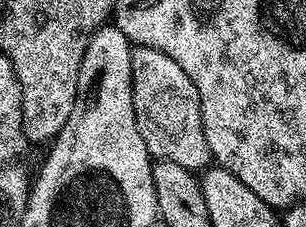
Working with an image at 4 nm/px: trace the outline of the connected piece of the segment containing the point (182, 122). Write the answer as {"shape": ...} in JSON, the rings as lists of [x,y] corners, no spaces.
{"shape":[[[135,47],[131,52],[131,92],[137,133],[141,133],[141,141],[145,141],[152,160],[174,161],[196,173],[202,172],[212,162],[201,125],[197,89],[173,57],[157,49]]]}

